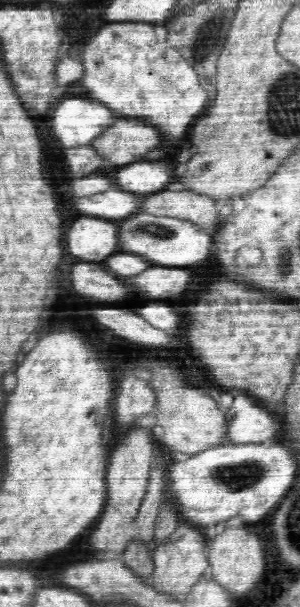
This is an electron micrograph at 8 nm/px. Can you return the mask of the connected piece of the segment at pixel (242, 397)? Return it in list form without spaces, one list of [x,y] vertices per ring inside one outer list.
[[[239,392],[234,396],[226,414],[229,443],[265,442],[273,440],[273,436],[279,432],[279,418],[263,408],[260,399],[247,392]]]

